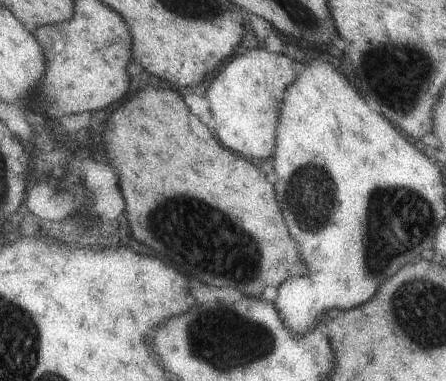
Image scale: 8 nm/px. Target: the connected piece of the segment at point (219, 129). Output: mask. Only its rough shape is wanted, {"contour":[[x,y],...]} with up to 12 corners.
{"contour":[[259,46],[205,82],[214,138],[273,154],[284,90],[298,71]]}

